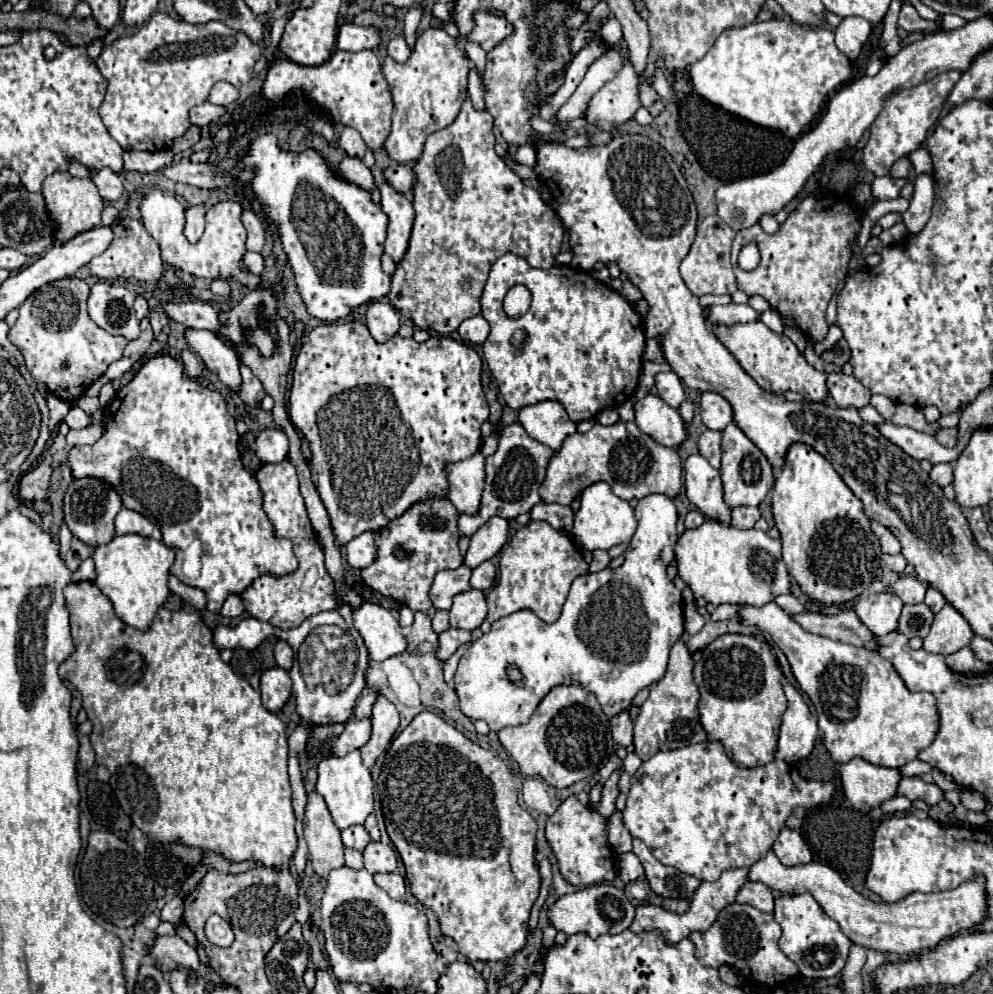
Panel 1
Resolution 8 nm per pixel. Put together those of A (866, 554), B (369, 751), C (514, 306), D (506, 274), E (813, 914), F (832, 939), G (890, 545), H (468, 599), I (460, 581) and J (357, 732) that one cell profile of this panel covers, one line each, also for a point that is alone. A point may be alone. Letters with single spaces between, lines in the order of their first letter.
A
B
C
D
E F
G
H
I
J

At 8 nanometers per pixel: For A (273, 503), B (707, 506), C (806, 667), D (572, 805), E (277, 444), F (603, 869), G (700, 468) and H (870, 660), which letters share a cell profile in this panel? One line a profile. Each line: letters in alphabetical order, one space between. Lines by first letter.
A
B G
C H
D F
E

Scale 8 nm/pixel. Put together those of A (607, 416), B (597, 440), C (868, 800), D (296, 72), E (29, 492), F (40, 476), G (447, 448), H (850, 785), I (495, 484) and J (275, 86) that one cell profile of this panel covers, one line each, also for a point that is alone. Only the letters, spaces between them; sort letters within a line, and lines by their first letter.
A
B
C H
D J
E F
G
I

